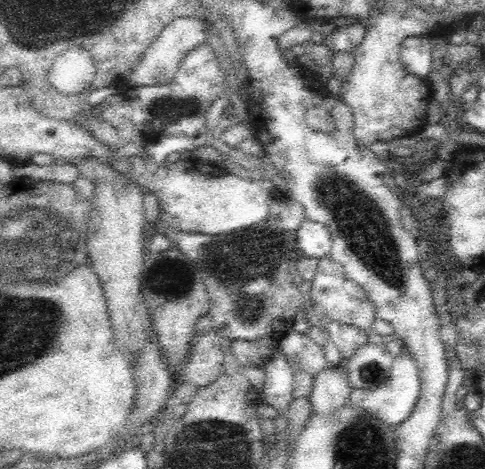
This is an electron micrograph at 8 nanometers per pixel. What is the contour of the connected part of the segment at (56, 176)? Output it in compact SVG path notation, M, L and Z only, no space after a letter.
M28 161L23 166L13 168L14 176L17 179L26 176L34 180L61 182L73 184L75 179L80 175L74 163L54 161L50 165L38 165Z

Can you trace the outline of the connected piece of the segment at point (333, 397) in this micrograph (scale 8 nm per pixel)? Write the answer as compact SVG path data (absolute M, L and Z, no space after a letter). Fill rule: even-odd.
M342 364L320 371L313 380L309 394L315 414L332 414L334 410L347 406L352 387Z

